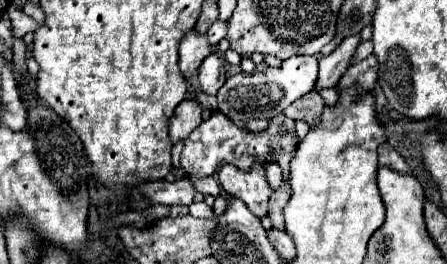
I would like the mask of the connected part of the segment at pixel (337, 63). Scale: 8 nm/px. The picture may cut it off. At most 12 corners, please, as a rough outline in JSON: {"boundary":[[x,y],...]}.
{"boundary":[[360,35],[346,37],[320,59],[316,91],[336,87],[350,67]]}

